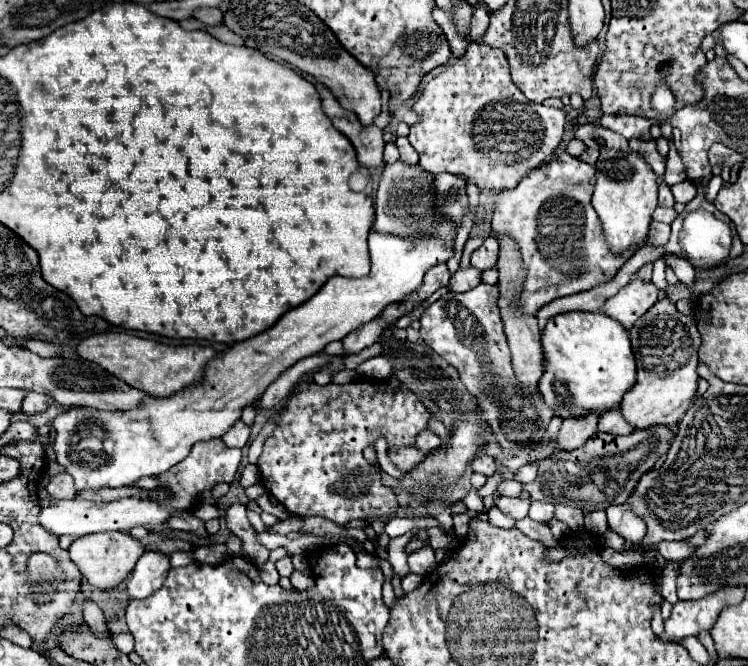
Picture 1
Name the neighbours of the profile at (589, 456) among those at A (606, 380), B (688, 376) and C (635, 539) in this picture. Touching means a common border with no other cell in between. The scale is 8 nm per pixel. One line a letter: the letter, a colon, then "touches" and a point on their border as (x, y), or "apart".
A: apart
B: touches (654, 425)
C: touches (615, 504)

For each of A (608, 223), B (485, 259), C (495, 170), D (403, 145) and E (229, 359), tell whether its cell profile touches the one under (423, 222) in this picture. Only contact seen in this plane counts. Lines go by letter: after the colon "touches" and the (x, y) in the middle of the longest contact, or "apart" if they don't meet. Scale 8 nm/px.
A: apart
B: apart
C: touches (424, 169)
D: touches (406, 163)
E: touches (402, 235)

